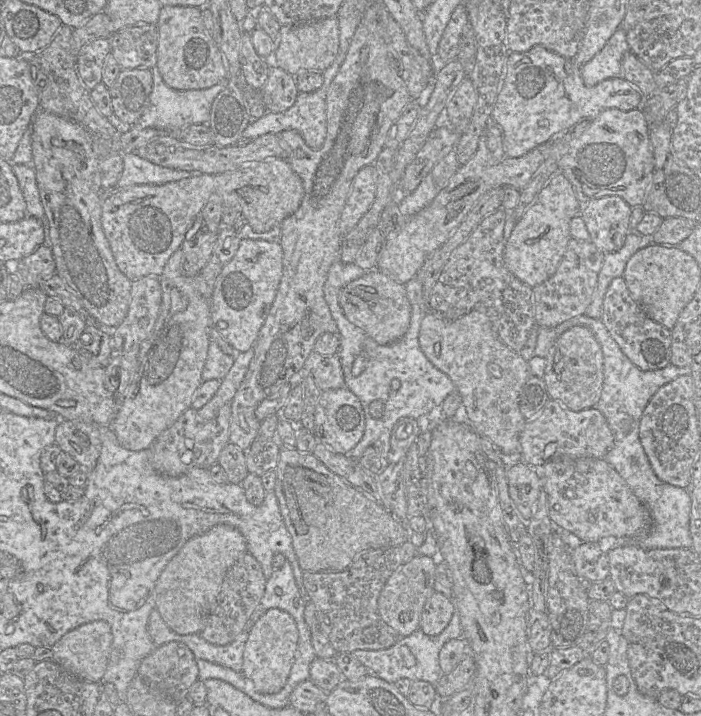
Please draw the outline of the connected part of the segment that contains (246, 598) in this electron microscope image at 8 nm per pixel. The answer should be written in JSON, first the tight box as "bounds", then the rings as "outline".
{"bounds":[198,553,267,646],"outline":[[[249,553],[240,556],[226,573],[217,598],[216,607],[208,617],[204,628],[198,634],[204,640],[216,646],[225,646],[233,642],[243,631],[261,602],[266,583],[267,580],[256,558]]]}

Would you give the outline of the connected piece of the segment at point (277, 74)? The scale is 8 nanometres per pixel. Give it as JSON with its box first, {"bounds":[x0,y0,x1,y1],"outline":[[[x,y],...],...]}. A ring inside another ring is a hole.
{"bounds":[259,63,299,113],"outline":[[[271,63],[268,78],[259,93],[267,110],[278,113],[295,103],[299,90],[295,76]]]}

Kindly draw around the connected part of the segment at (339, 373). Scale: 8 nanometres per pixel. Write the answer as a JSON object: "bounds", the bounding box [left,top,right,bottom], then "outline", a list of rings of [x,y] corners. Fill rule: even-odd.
{"bounds":[304,351,345,391],"outline":[[[312,351],[304,363],[304,373],[310,374],[321,391],[345,387],[342,366],[337,353],[330,356]]]}

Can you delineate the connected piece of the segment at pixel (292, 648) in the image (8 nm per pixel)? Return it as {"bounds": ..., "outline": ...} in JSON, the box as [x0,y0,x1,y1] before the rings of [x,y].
{"bounds":[243,608,299,694],"outline":[[[276,608],[269,609],[253,626],[246,642],[243,655],[243,675],[250,679],[255,689],[262,694],[276,694],[280,692],[287,683],[294,656],[297,649],[299,631],[293,617],[286,611]]]}

